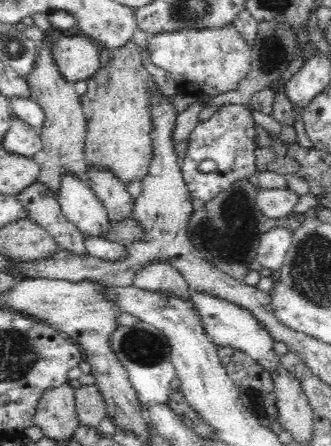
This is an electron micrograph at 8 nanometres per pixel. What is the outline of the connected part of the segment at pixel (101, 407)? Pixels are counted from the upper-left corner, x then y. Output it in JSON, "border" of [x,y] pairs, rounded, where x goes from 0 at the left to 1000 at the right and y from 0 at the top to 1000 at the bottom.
{"border":[[[290,863],[230,872],[227,901],[239,948],[254,957],[296,957],[320,933],[320,908]]]}

